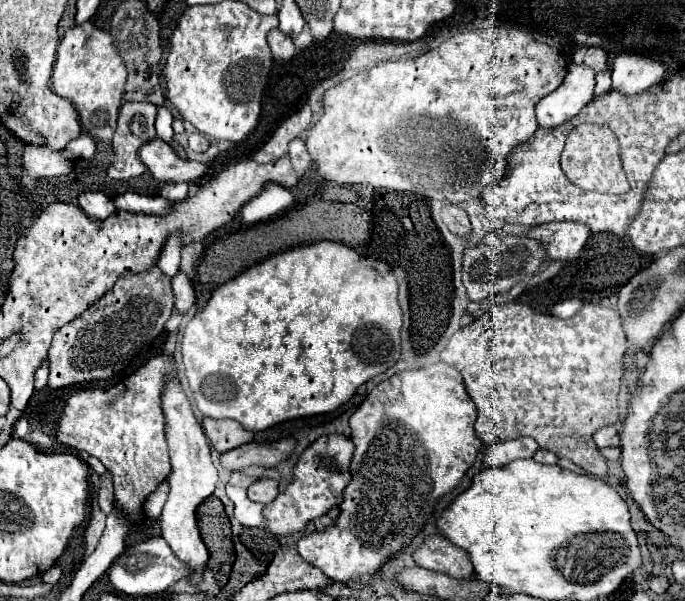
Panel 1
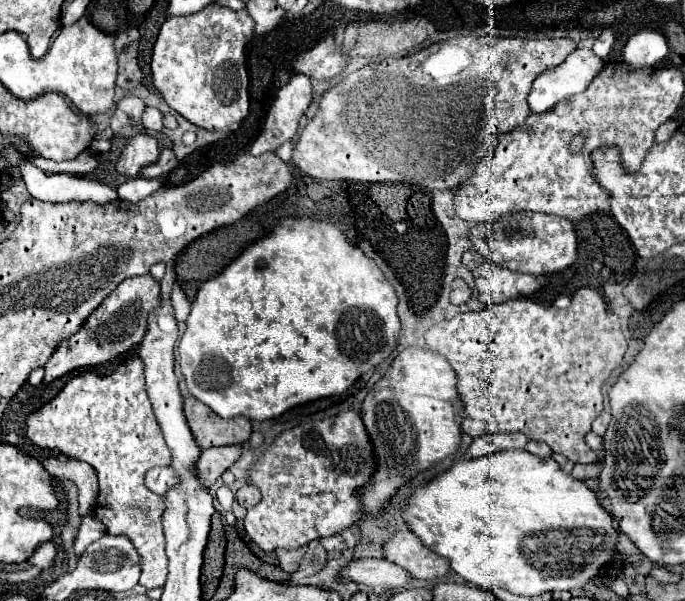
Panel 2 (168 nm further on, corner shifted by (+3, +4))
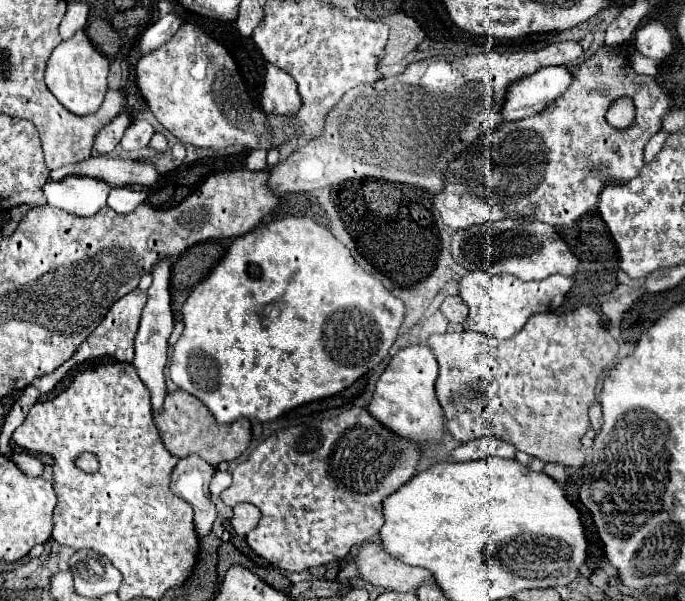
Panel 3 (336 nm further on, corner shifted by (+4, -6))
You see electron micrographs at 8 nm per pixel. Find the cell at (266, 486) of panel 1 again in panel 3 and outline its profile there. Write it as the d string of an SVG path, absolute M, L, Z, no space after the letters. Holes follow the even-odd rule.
M241 503L241 505L233 507L231 525L239 535L247 535L249 531L253 531L253 527L257 527L259 519L261 519L261 511L253 503Z

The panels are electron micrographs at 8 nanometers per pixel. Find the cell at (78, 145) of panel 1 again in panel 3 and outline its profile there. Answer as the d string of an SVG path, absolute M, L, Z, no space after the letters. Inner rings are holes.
M137 121L137 123L131 123L129 129L125 131L123 139L121 139L121 147L125 151L135 151L135 149L141 149L145 145L149 145L151 137L153 137L155 129L151 123L147 121Z

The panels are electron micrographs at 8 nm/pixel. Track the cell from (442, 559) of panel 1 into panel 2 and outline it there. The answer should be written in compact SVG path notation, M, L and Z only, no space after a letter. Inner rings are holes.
M404 529L394 533L384 545L384 559L400 565L406 573L414 579L440 579L450 571L450 565L444 557L436 555L434 551L422 547L418 537Z

